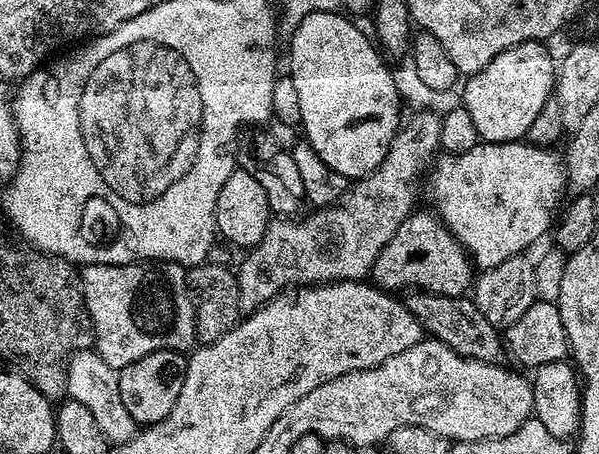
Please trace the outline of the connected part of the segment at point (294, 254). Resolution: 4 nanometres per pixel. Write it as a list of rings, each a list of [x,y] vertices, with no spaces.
[[[414,111],[409,117],[397,129],[387,158],[379,162],[371,175],[356,181],[333,207],[310,211],[306,220],[270,219],[263,238],[244,253],[245,261],[236,269],[242,313],[255,312],[281,292],[298,286],[327,284],[334,280],[364,281],[372,273],[375,258],[383,254],[383,246],[391,242],[395,230],[399,230],[415,210],[413,203],[417,192],[419,196],[419,181],[441,146],[440,115]]]

